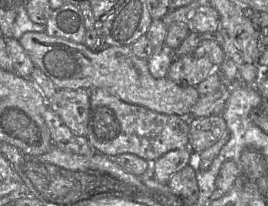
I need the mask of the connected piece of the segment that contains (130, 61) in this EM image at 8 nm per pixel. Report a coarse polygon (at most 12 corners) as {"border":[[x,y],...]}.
{"border":[[26,32],[18,41],[58,89],[101,88],[184,118],[197,87],[153,77],[130,46]]}

